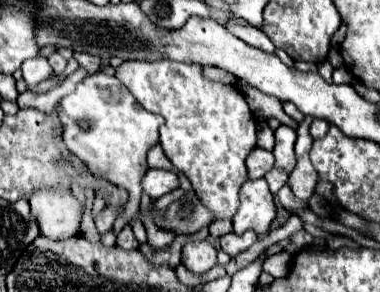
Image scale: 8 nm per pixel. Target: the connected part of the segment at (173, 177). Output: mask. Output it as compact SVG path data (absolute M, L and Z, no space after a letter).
M149 169L141 181L143 191L149 193L149 197L155 201L163 197L165 193L173 191L179 187L179 175L175 171L165 171L165 169Z

